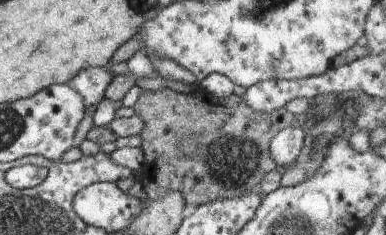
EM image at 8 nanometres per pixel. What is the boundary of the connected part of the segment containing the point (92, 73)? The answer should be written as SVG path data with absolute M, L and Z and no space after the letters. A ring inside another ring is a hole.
M109 66L87 67L72 76L66 83L73 87L83 99L84 105L97 106L106 96L105 91L109 83L115 78Z

